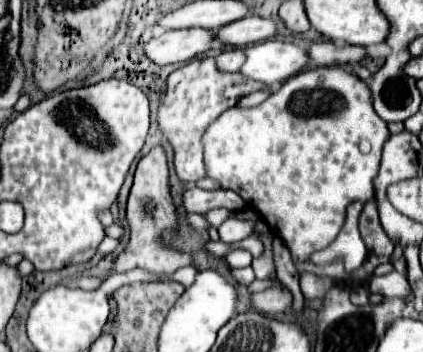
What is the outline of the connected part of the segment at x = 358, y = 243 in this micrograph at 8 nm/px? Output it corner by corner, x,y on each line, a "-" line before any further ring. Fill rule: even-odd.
362,202
350,204
346,210
346,222
344,222
338,238
328,248
312,254
312,260
316,260
318,264
326,264
328,254
344,254
344,268
346,268
344,280
346,282
356,282
352,278
352,272
356,272
368,256
368,250
366,250
366,246
360,238
360,232
358,232
358,218
360,218
362,208
364,208

